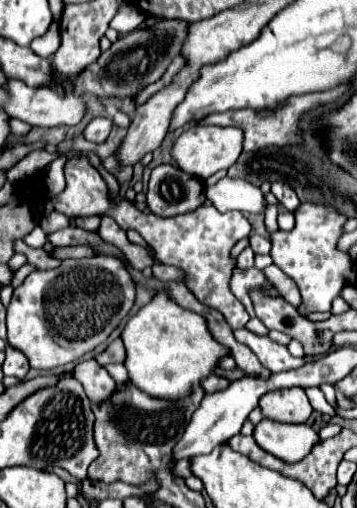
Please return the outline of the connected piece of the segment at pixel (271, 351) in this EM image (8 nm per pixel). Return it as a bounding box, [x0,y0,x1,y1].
[234,329,306,373]

